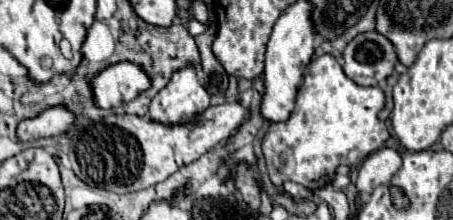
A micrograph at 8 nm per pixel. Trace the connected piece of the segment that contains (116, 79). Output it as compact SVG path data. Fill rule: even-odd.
M119 61L107 65L91 79L93 101L101 109L121 107L135 101L143 91L151 87L151 77L145 69L131 61Z

